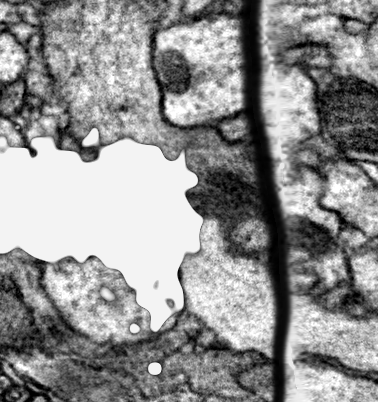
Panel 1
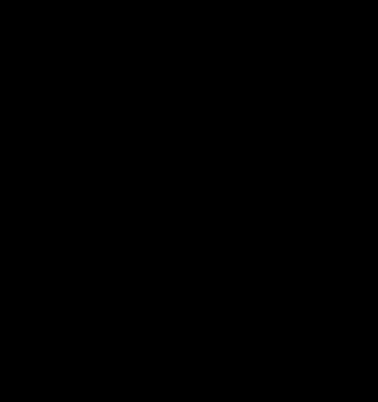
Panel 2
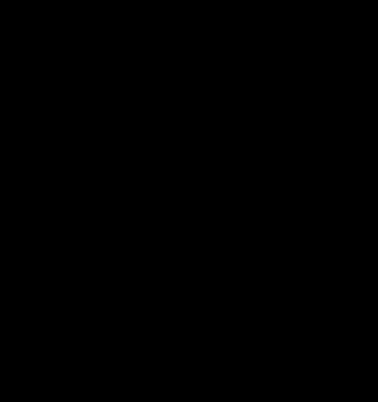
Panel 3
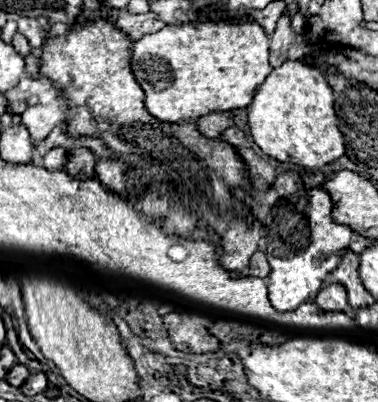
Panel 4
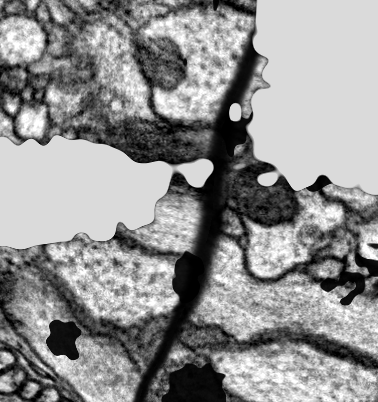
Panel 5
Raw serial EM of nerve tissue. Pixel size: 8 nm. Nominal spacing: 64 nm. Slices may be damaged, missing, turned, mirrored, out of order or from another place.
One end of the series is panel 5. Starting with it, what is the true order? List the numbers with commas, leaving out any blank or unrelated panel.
5, 4, 1

